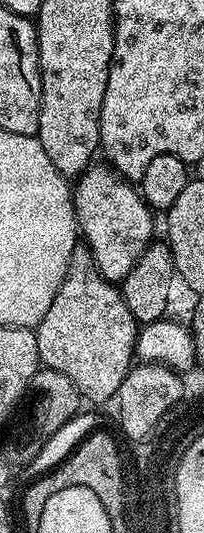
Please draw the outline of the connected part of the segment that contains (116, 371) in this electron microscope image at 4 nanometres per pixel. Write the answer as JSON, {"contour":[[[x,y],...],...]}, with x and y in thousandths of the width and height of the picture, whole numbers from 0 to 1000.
{"contour":[[[377,462],[338,484],[328,512],[299,529],[279,559],[260,559],[260,574],[221,582],[221,597],[201,597],[201,604],[167,617],[191,681],[216,690],[255,690],[319,702],[319,709],[358,717],[392,745],[426,749],[431,743],[446,750],[578,745],[593,717],[613,717],[627,698],[652,689],[667,630],[686,617],[686,610],[662,606],[652,589],[632,589],[632,574],[613,574],[598,546],[485,512],[422,463]]]}

